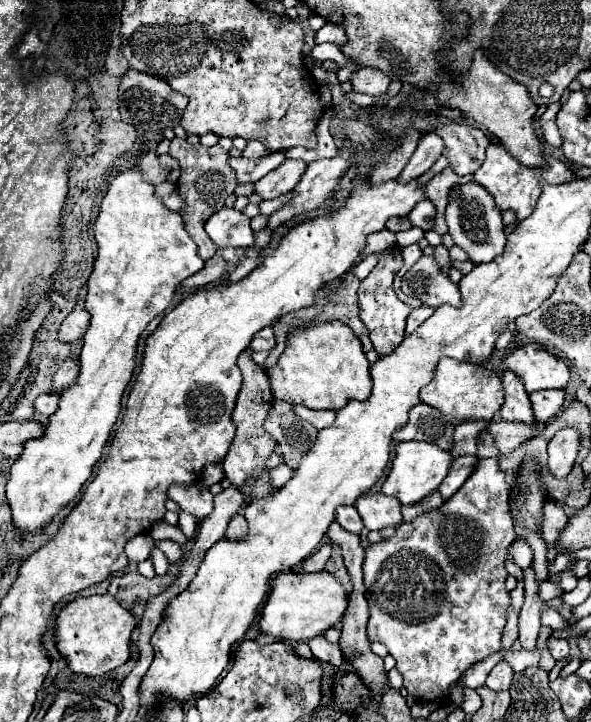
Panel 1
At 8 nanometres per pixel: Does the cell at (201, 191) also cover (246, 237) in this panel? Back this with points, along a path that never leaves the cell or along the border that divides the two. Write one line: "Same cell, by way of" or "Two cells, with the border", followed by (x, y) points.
Two cells, with the border (218, 253), (218, 246), (208, 237), (204, 225), (216, 211), (225, 207)

